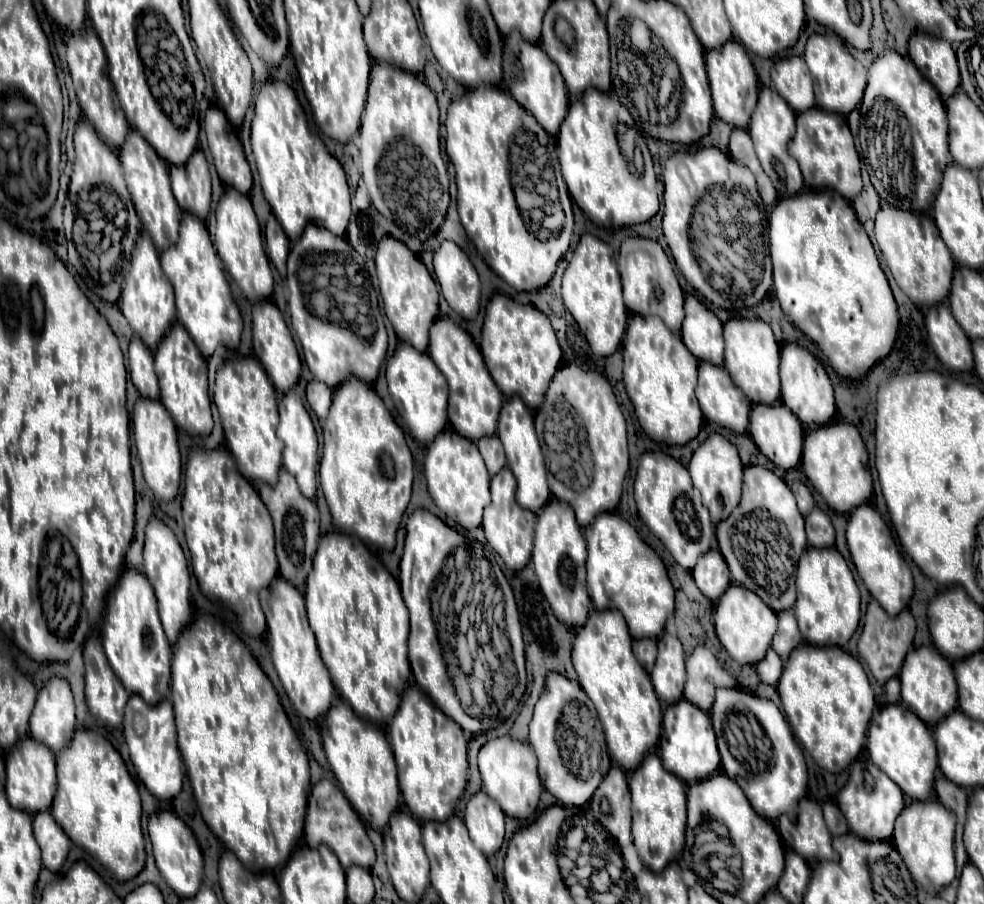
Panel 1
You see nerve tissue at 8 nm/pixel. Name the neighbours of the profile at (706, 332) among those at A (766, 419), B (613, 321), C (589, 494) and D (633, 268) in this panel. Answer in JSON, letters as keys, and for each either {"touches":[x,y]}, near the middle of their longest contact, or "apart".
{"A":"apart","B":"apart","C":"apart","D":{"touches":[683,312]}}

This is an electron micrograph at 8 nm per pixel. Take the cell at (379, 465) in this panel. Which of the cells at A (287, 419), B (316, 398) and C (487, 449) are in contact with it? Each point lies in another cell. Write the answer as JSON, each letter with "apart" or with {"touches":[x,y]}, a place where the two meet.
{"A":{"touches":[317,470]},"B":{"touches":[329,407]},"C":"apart"}

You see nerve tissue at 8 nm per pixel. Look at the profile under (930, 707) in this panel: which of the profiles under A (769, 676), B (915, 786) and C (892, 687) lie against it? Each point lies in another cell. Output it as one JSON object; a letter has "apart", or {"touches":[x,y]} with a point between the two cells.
{"A":"apart","B":{"touches":[916,715]},"C":{"touches":[899,688]}}

